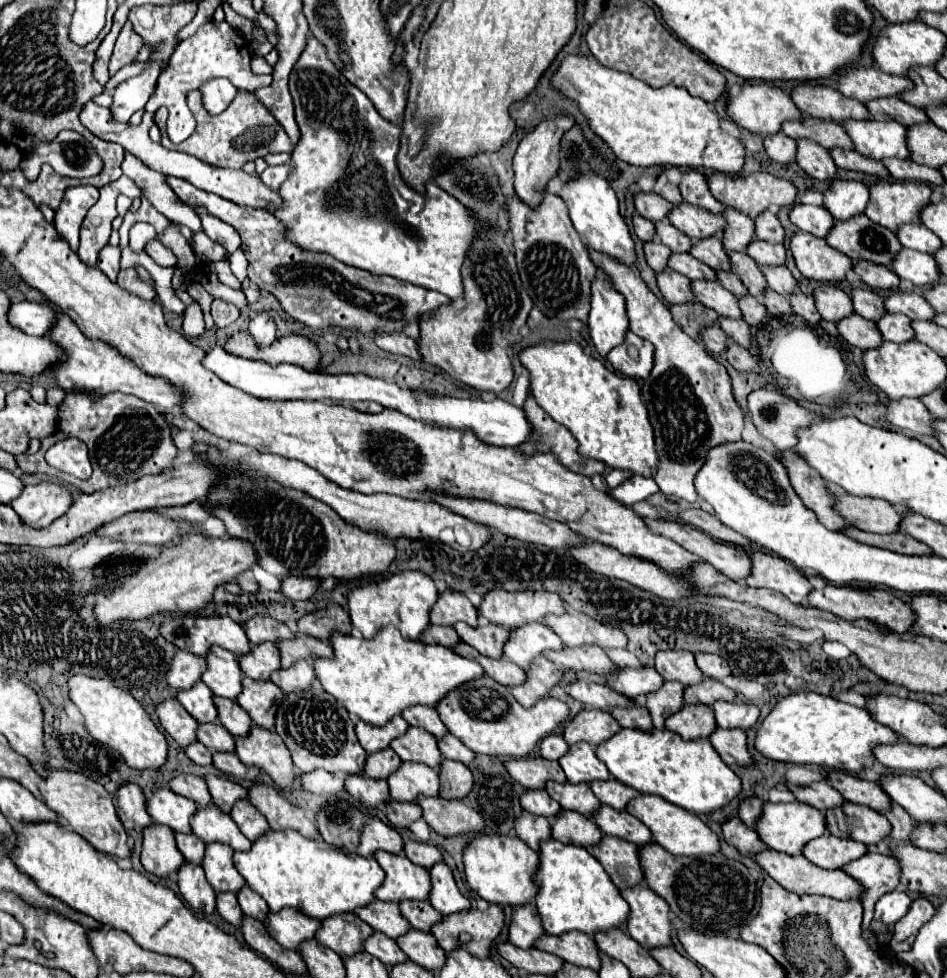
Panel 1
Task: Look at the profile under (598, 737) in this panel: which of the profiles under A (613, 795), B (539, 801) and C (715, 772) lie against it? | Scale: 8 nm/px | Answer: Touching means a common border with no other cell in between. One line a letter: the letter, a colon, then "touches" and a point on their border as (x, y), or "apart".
A: apart
B: apart
C: touches (608, 739)

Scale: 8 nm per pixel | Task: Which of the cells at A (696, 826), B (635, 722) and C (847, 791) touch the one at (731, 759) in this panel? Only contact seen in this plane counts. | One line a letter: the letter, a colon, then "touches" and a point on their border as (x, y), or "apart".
A: apart
B: apart
C: apart

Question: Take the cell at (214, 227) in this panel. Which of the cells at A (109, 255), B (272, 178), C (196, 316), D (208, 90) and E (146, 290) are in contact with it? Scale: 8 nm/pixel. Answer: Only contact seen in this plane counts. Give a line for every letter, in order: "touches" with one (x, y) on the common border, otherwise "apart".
A: apart
B: apart
C: apart
D: apart
E: apart

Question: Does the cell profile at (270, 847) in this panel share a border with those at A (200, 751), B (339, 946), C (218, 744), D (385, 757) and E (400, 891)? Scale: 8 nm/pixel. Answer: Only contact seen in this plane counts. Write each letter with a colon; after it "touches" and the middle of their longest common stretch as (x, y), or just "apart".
A: apart
B: touches (338, 914)
C: apart
D: apart
E: touches (383, 878)

